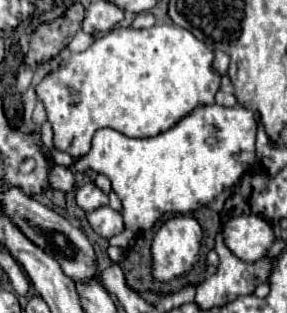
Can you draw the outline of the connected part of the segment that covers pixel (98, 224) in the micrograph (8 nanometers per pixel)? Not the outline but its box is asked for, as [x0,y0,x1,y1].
[88,205,124,239]

